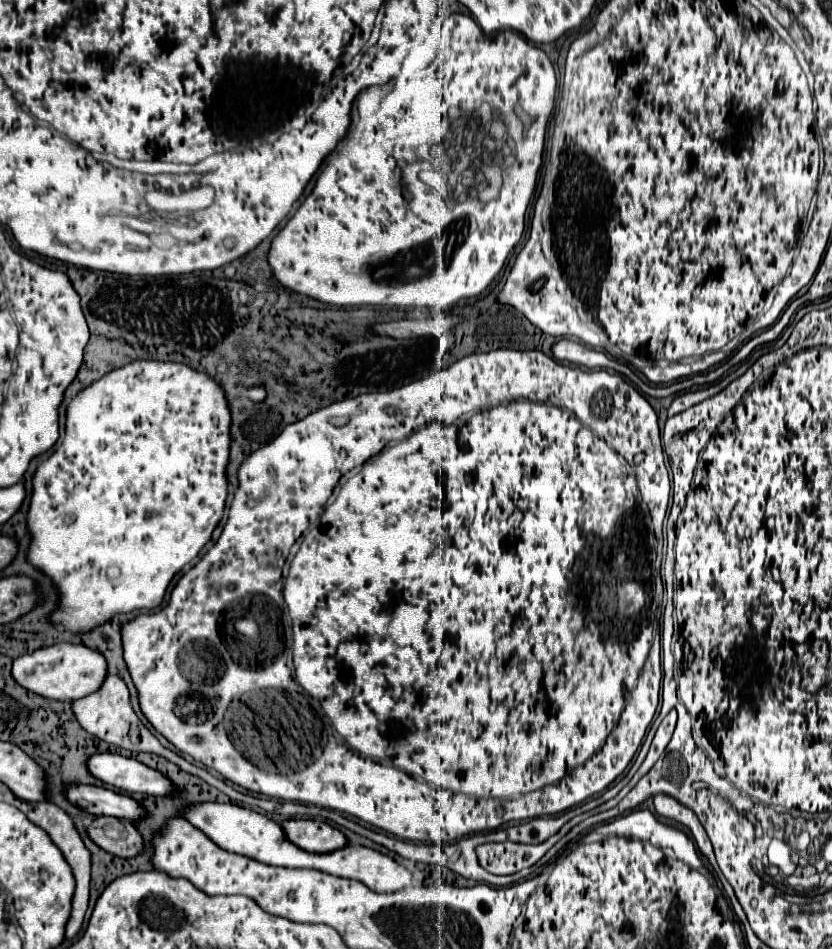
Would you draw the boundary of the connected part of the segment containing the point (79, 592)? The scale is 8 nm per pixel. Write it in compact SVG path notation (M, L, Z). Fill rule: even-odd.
M148 359L130 361L118 369L108 371L98 381L92 381L88 387L80 389L70 399L66 407L64 439L58 443L56 451L46 461L42 461L40 471L38 469L34 471L32 497L26 513L26 527L32 537L26 551L26 561L32 567L40 569L58 591L58 607L50 615L52 625L62 627L72 635L84 635L104 625L106 621L112 621L116 615L128 615L138 609L152 611L164 601L166 589L172 583L174 575L194 557L198 557L204 545L212 539L216 525L224 517L224 505L230 487L226 477L230 461L230 443L232 443L230 425L232 425L232 413L222 385L208 373L198 373L192 367L174 361L148 361Z

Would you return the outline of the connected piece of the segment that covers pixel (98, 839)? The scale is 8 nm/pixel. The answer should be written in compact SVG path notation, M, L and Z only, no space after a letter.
M94 817L86 827L88 837L104 851L116 857L134 857L142 851L142 837L128 819Z

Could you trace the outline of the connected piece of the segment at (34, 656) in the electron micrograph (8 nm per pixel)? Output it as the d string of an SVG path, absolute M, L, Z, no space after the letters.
M58 643L58 645L44 647L44 649L38 649L34 653L14 659L12 677L16 679L16 683L26 687L28 691L34 691L42 697L74 701L74 699L84 697L86 693L96 691L102 685L102 681L106 677L106 661L100 653L96 653L84 645Z

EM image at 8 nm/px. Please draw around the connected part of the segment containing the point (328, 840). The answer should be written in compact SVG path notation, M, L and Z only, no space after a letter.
M286 819L282 829L294 845L312 853L330 853L346 845L346 837L324 819Z

